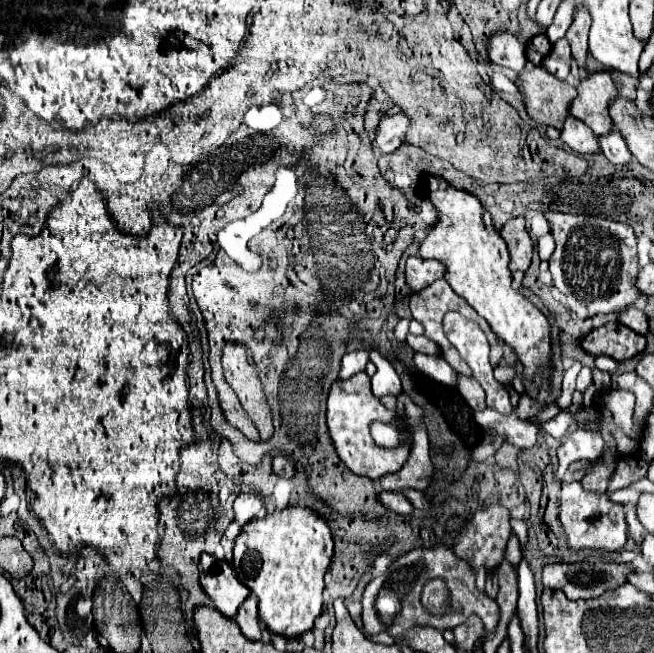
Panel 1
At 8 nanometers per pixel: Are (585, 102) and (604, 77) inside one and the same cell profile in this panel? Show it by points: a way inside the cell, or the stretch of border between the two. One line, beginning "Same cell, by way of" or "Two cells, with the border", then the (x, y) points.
Same cell, by way of (599, 93)

